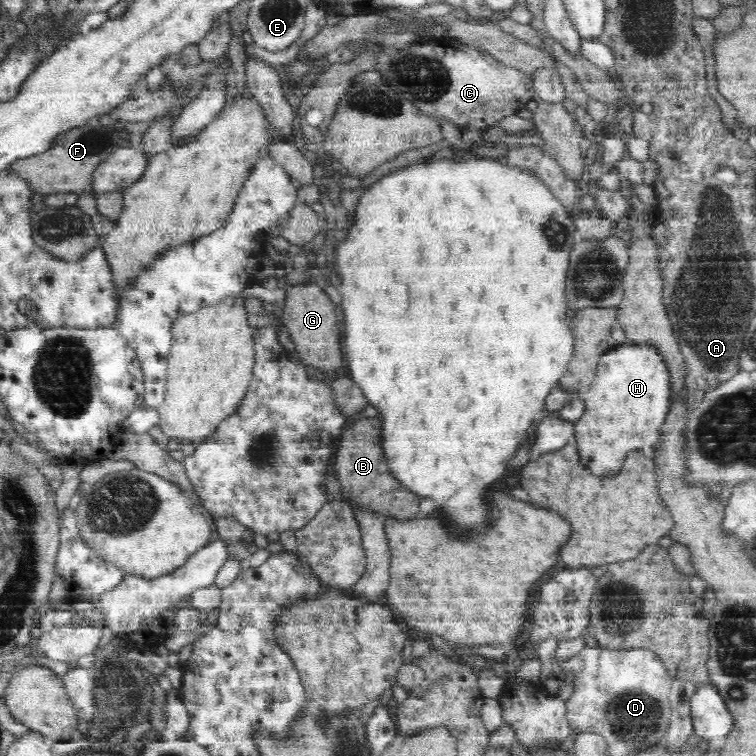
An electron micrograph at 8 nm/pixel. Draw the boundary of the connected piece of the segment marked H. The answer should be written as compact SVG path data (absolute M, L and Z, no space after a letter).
M622 344L606 351L590 386L583 392L584 414L575 420L575 436L582 464L594 476L620 472L628 450L654 446L670 408L670 377L656 349Z

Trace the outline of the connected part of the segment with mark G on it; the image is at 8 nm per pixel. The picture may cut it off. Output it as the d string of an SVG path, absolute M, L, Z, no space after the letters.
M304 283L286 290L285 305L283 308L283 324L286 326L286 345L290 348L295 359L302 361L304 366L313 366L321 372L336 374L342 366L342 347L340 328L336 319L334 303L324 290L318 288L320 284Z

